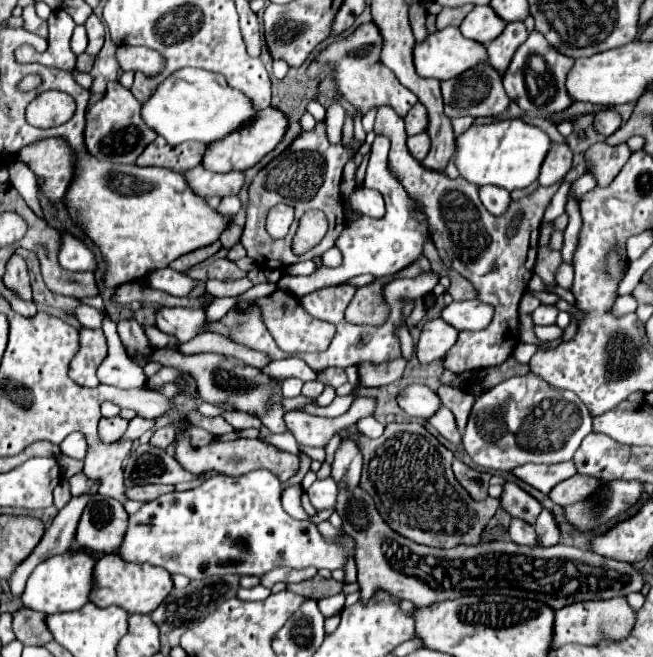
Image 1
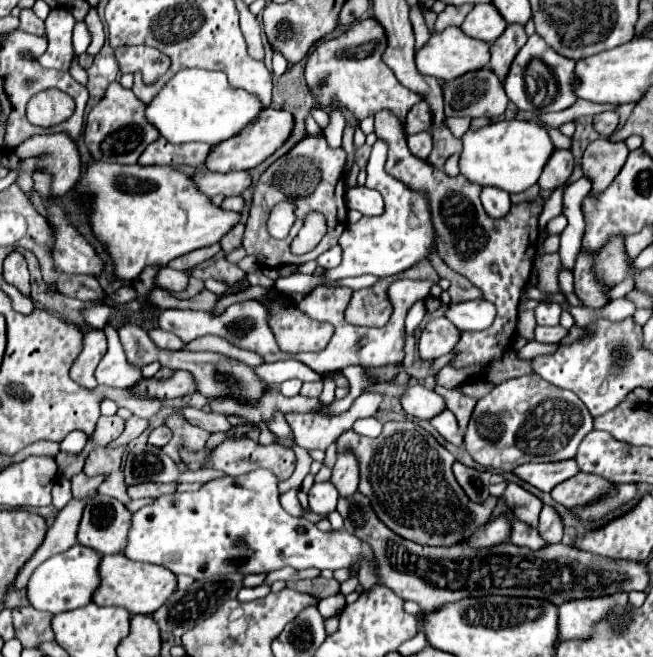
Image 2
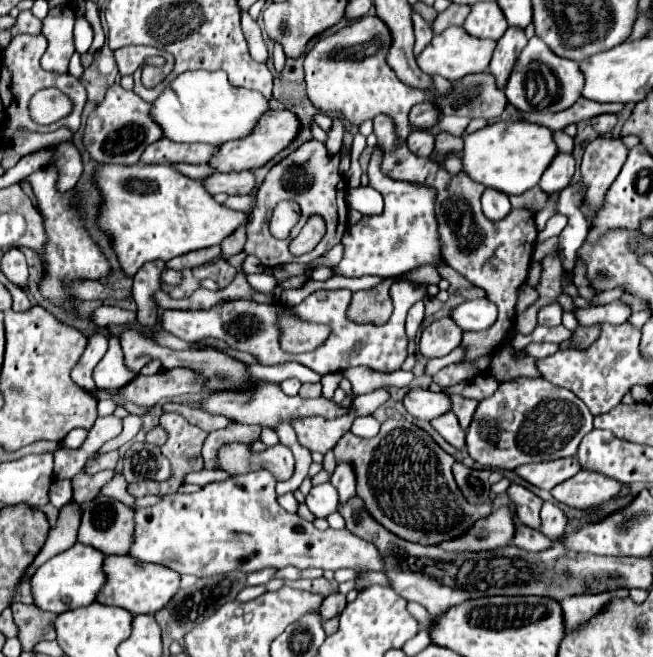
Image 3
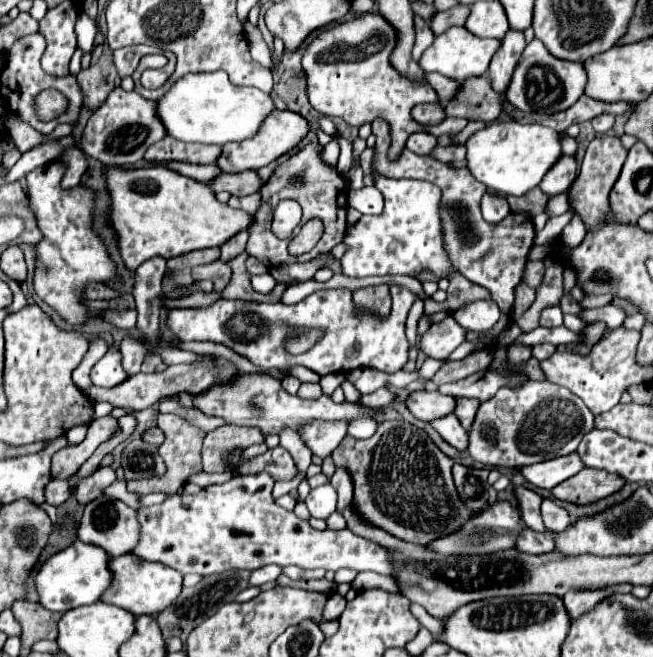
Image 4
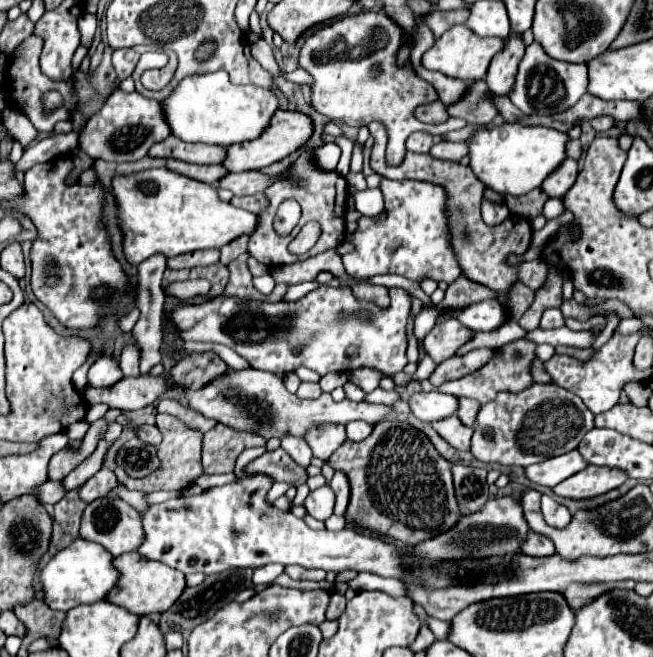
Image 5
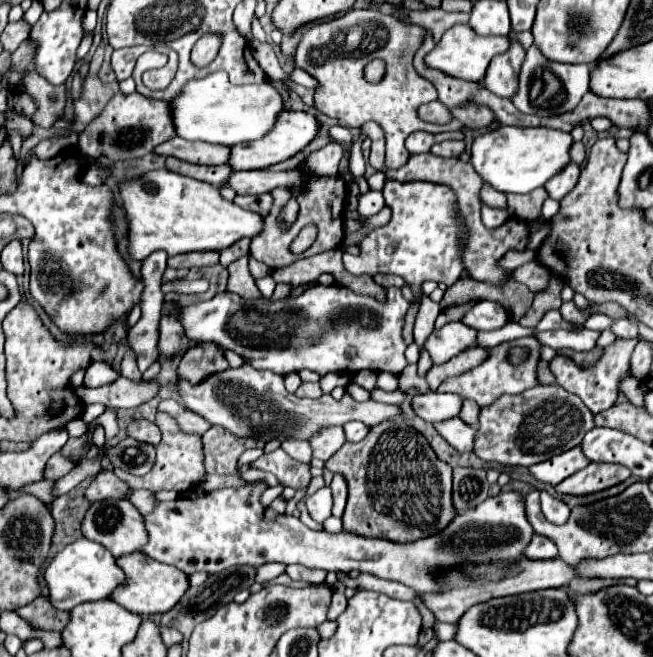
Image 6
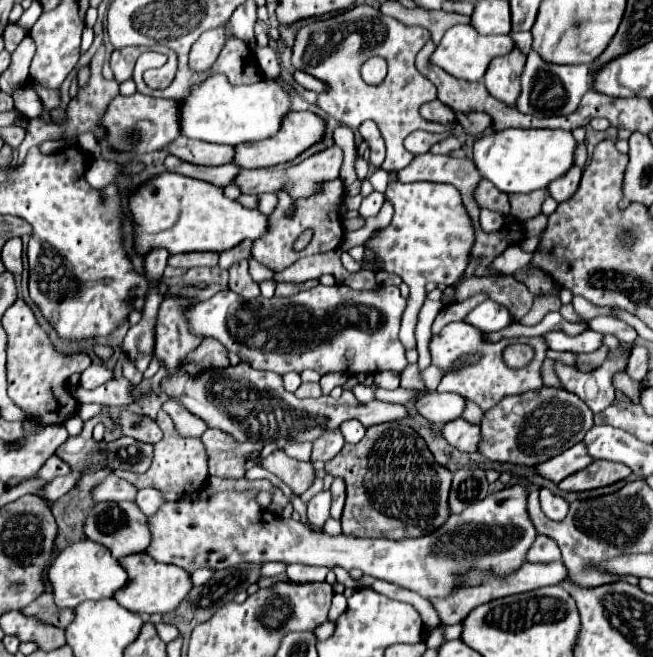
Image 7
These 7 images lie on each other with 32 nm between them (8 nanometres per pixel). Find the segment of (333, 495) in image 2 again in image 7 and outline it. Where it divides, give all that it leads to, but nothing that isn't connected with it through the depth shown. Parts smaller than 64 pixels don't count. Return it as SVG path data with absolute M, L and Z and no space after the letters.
M322 490L316 496L310 498L308 502L308 518L316 524L316 526L324 526L324 522L330 518L330 490Z

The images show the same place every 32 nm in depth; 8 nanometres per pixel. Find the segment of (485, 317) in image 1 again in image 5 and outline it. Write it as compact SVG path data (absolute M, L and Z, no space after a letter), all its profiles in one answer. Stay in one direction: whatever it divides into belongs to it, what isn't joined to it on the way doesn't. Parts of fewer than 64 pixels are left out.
M482 300L462 308L456 318L472 332L490 332L504 322L504 310L496 300Z

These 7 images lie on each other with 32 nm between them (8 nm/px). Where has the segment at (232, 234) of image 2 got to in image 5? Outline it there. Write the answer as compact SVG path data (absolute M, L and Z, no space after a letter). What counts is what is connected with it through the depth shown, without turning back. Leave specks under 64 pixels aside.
M238 236L236 240L228 242L228 244L220 250L220 252L222 252L220 262L222 262L222 264L232 262L234 258L238 258L240 254L244 254L244 252L246 252L246 246L248 246L248 236Z

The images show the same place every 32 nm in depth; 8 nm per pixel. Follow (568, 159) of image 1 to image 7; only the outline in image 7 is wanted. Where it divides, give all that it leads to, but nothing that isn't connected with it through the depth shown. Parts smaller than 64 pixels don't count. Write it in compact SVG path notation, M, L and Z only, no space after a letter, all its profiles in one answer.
M574 164L564 176L552 180L548 184L548 192L550 196L556 200L556 202L564 202L568 200L568 196L572 196L572 192L576 192L578 184L580 184L580 176L582 176L582 170Z

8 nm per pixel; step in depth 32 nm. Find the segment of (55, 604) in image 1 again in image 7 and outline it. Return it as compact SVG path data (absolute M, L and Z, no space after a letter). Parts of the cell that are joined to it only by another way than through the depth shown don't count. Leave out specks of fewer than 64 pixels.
M88 538L68 544L62 552L58 552L58 556L48 566L46 576L52 586L54 604L58 608L76 608L76 604L84 600L112 598L116 588L122 588L124 580L128 578L118 560L108 552L108 548L104 548L102 544L94 544Z

